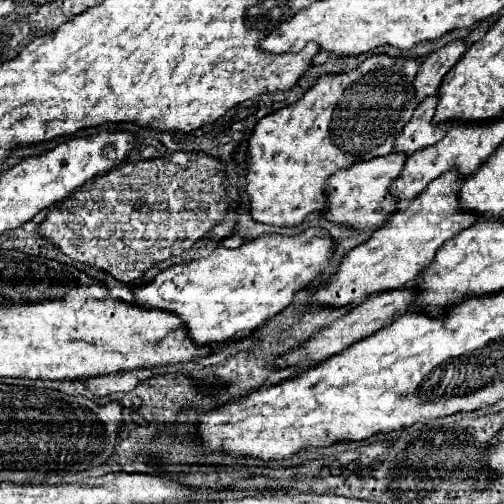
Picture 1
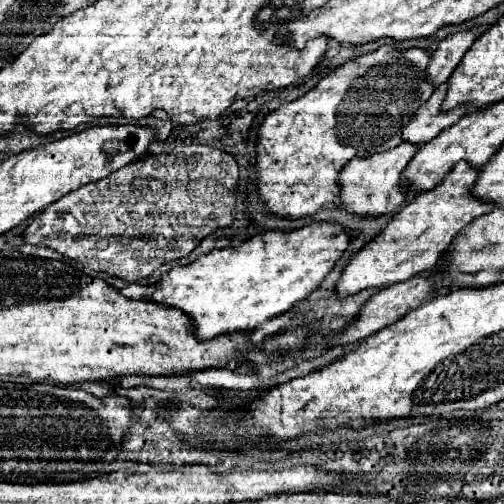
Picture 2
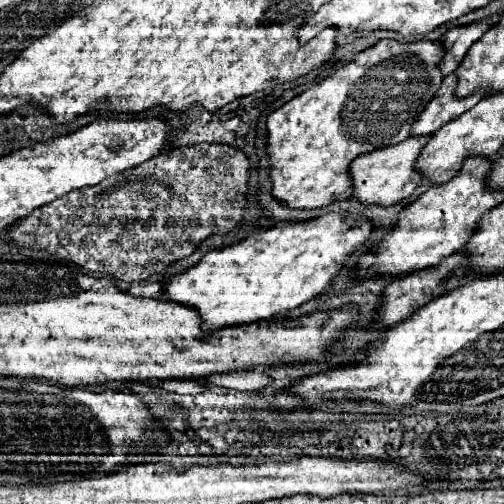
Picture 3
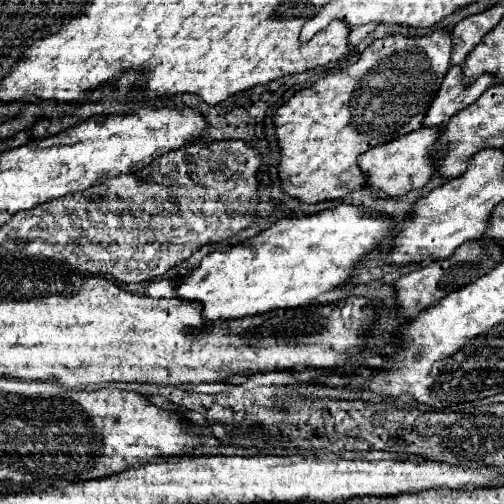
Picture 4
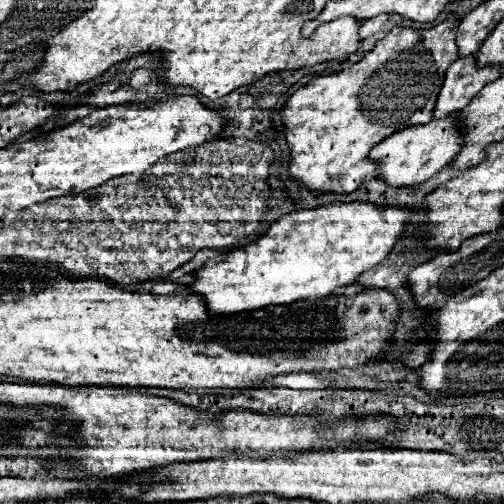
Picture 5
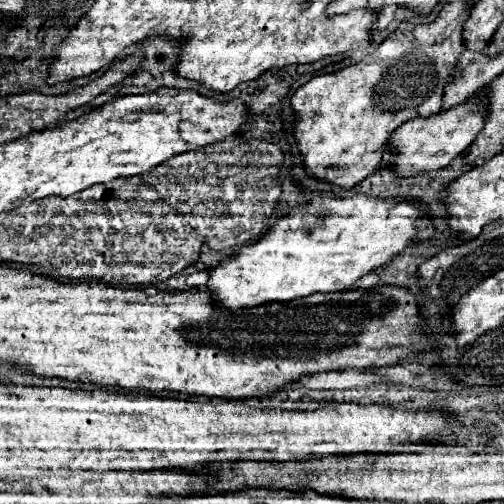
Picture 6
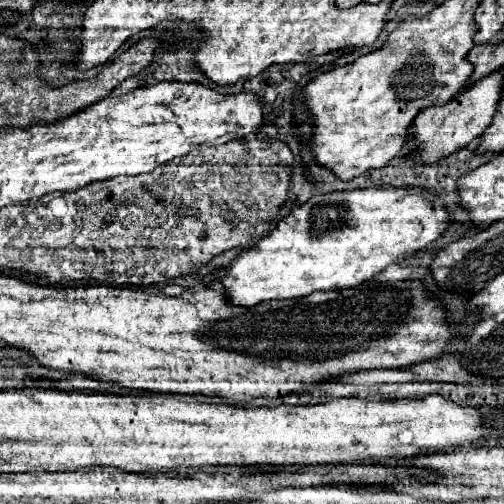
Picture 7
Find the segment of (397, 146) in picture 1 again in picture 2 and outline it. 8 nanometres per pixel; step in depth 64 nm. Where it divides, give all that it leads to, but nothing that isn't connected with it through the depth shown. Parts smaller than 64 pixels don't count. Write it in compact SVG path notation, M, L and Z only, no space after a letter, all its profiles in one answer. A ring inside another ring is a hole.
M446 84L436 88L434 94L430 96L430 100L424 102L416 110L414 118L410 120L410 124L402 132L404 142L418 144L418 146L426 144L426 142L434 140L442 130L456 124L468 112L468 108L454 108L452 112L440 112L440 104L444 102L444 94L446 94Z

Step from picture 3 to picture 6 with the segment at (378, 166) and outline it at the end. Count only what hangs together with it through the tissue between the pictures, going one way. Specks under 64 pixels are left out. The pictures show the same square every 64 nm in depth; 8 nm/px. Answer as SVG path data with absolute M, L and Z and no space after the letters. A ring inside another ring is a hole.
M474 96L474 100L470 100L468 104L458 104L448 112L440 112L430 118L408 120L388 138L388 150L398 156L392 160L394 174L398 178L408 178L418 176L422 172L446 168L452 158L462 154L472 144L474 136L480 132L480 126L484 126L484 118L486 118L484 102L480 102Z

